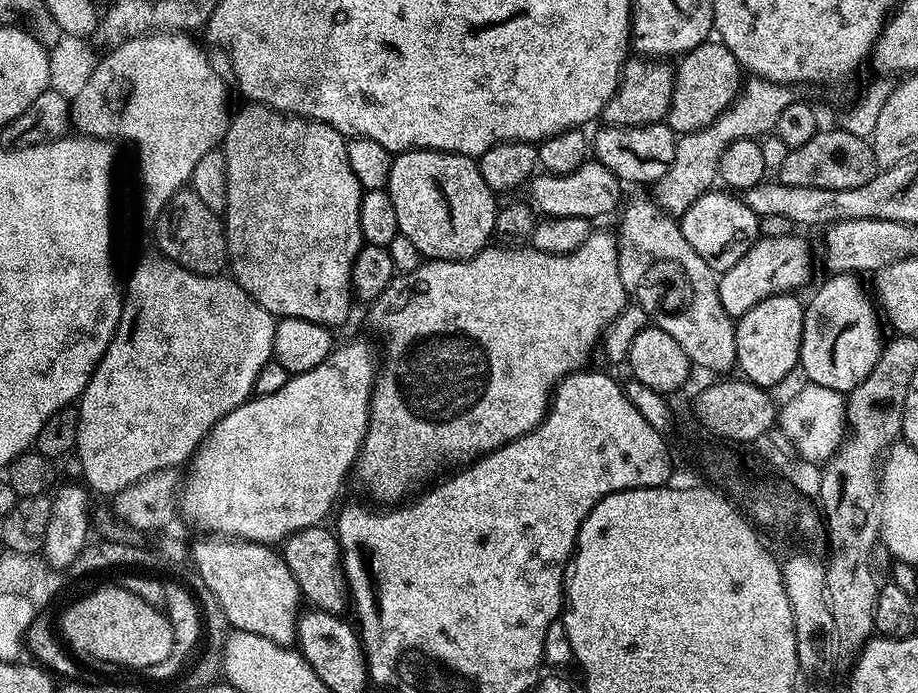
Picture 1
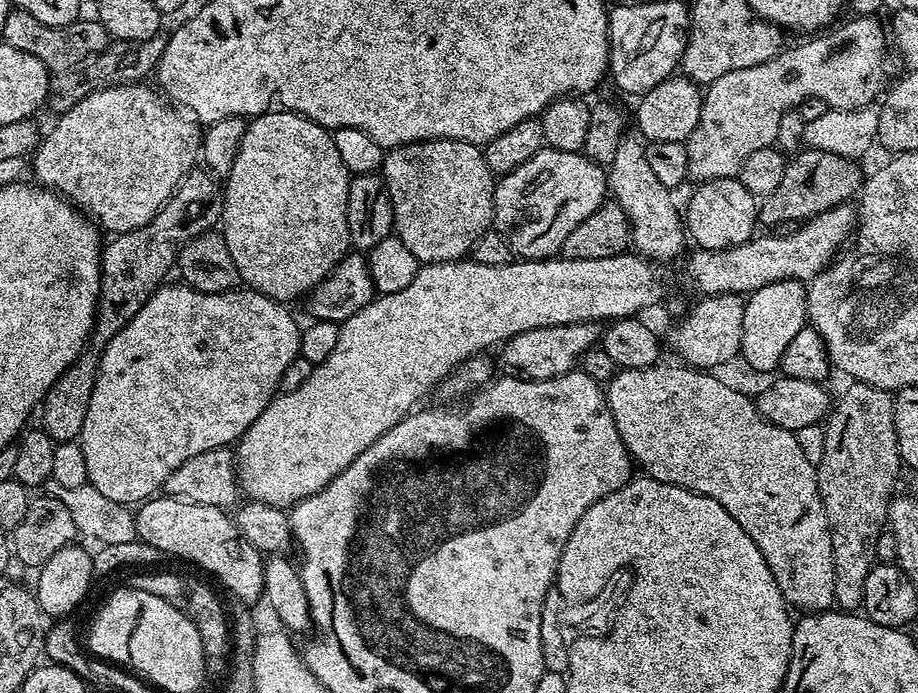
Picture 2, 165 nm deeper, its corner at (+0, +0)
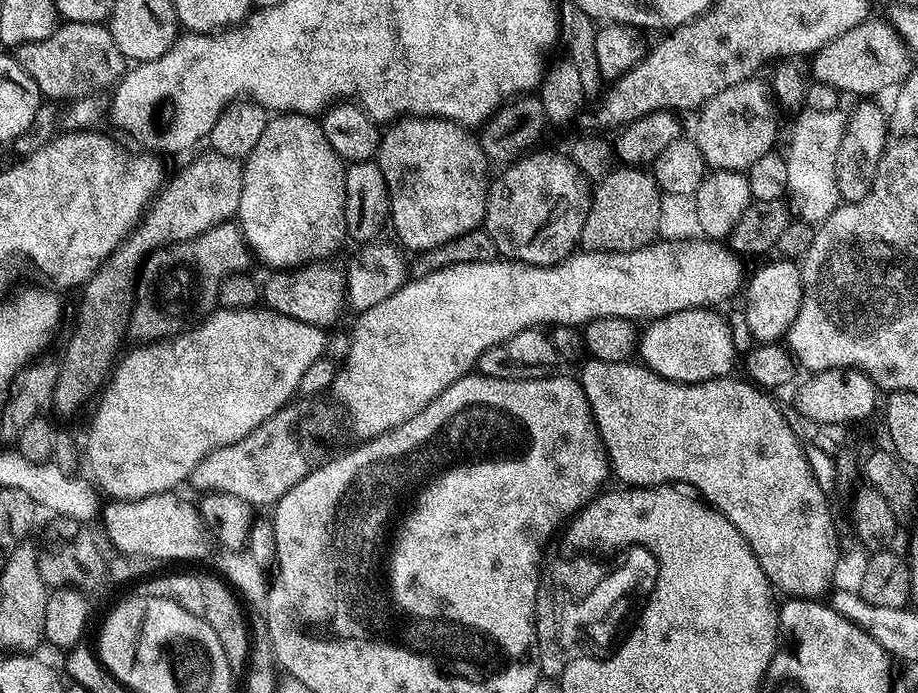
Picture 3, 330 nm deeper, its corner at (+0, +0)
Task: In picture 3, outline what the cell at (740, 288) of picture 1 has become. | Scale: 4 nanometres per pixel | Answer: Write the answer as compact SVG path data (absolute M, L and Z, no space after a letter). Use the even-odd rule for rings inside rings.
M711 307L687 308L681 312L672 312L669 316L653 319L648 329L641 331L638 336L638 356L644 367L666 380L673 380L679 384L697 384L707 380L719 380L727 377L732 363L737 363L736 344L732 341L732 332L728 324L719 316L719 311Z

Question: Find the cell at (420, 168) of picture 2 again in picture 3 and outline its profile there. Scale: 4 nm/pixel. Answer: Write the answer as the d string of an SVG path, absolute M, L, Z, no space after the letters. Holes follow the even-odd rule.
M407 115L383 129L378 163L388 187L390 228L396 231L397 238L412 254L441 248L443 244L449 244L467 232L477 231L483 225L484 211L488 205L490 164L480 148L479 139L468 132L471 131L465 125L438 116Z

